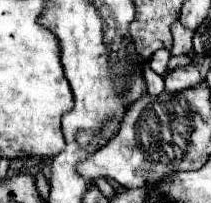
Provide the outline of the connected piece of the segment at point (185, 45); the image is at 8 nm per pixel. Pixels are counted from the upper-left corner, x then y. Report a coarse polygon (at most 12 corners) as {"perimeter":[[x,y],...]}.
{"perimeter":[[172,25],[174,45],[172,55],[192,53],[194,31]]}

